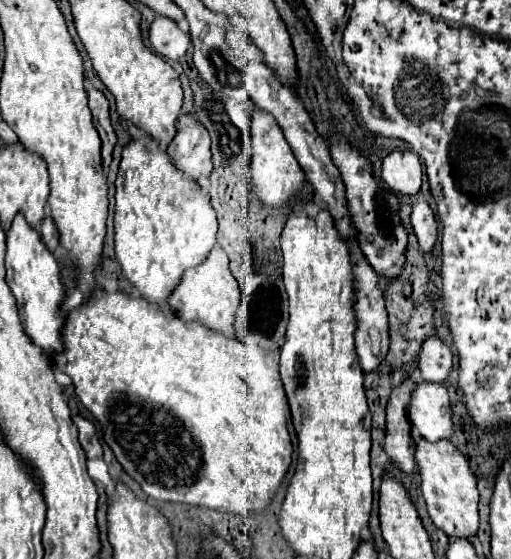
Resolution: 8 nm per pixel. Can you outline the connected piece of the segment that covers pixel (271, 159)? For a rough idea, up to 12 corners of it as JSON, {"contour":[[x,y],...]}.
{"contour":[[252,112],[252,180],[268,206],[292,198],[304,172],[278,122]]}

